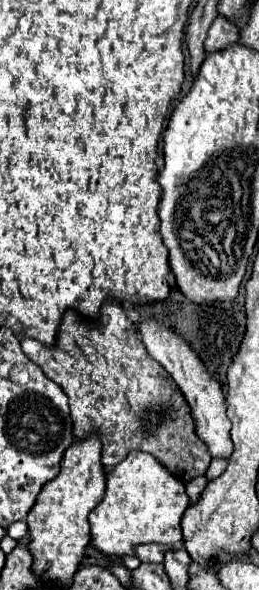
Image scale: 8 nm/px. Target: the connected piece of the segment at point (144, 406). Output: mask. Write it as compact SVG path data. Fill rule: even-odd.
M105 303L99 321L85 321L75 311L67 311L55 347L45 347L33 339L23 339L21 345L25 355L69 397L75 439L83 441L91 433L99 437L105 471L111 471L129 451L137 449L169 467L181 483L205 475L211 459L205 443L193 433L189 405L167 371L151 359L119 303Z

